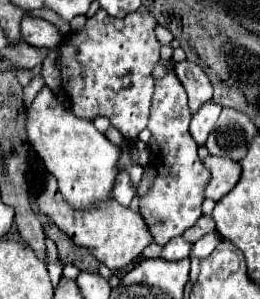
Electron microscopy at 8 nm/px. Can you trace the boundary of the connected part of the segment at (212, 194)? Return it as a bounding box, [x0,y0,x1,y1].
[203,154,241,200]

